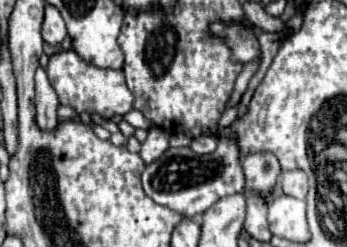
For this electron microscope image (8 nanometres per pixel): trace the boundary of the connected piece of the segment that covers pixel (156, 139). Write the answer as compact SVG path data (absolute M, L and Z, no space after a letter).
M150 127L148 139L142 143L142 149L140 149L140 157L148 165L148 163L156 161L168 147L170 147L168 145L168 135L158 127Z

